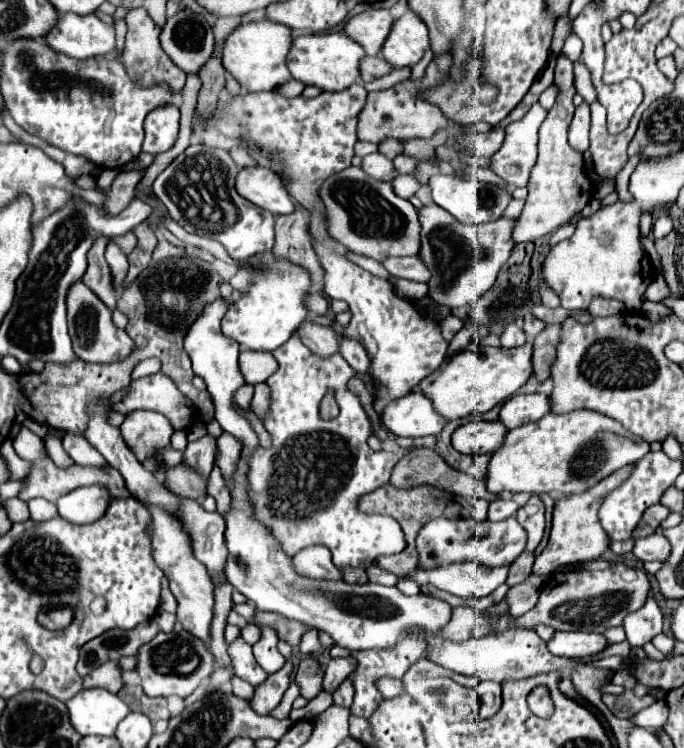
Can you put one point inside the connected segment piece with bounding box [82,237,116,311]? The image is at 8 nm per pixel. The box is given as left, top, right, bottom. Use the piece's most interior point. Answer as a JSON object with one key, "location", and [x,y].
{"location":[98,277]}

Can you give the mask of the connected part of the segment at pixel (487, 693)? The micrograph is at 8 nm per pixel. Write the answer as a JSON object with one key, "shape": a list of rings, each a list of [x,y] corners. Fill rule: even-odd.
{"shape":[[[480,681],[476,691],[478,691],[478,697],[480,697],[480,719],[492,717],[500,709],[500,705],[502,705],[500,683]]]}

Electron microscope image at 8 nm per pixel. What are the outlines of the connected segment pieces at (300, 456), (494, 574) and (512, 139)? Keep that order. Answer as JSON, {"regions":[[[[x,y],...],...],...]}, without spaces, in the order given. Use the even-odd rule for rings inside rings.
{"regions":[[[[296,333],[282,349],[274,349],[272,357],[278,361],[278,369],[266,381],[272,389],[272,409],[264,423],[272,435],[272,447],[258,449],[254,461],[250,461],[250,497],[258,505],[258,517],[274,529],[286,553],[296,555],[304,547],[326,545],[338,569],[348,565],[366,569],[380,555],[400,553],[406,541],[398,521],[364,515],[356,509],[358,497],[388,485],[394,465],[414,449],[402,447],[390,453],[368,447],[368,437],[372,435],[370,417],[360,397],[348,391],[346,383],[358,377],[370,395],[378,399],[374,381],[370,375],[354,371],[342,357],[318,361]],[[328,389],[336,391],[340,415],[332,421],[322,421],[314,407],[318,407]]],[[[466,561],[462,565],[450,565],[450,569],[438,569],[430,573],[430,583],[456,597],[486,597],[498,585],[506,581],[506,569],[486,569]]],[[[534,103],[530,111],[506,127],[502,147],[490,157],[490,169],[514,187],[526,187],[530,169],[538,155],[538,129],[546,119],[546,109]]]]}

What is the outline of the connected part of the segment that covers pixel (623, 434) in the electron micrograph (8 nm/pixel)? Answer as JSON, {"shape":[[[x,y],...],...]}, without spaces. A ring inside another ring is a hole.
{"shape":[[[578,409],[566,415],[548,413],[542,421],[522,425],[506,435],[502,449],[498,449],[488,463],[486,487],[492,493],[582,493],[616,469],[640,461],[646,453],[648,443],[644,439],[634,437],[618,425],[618,421],[598,411]]]}

